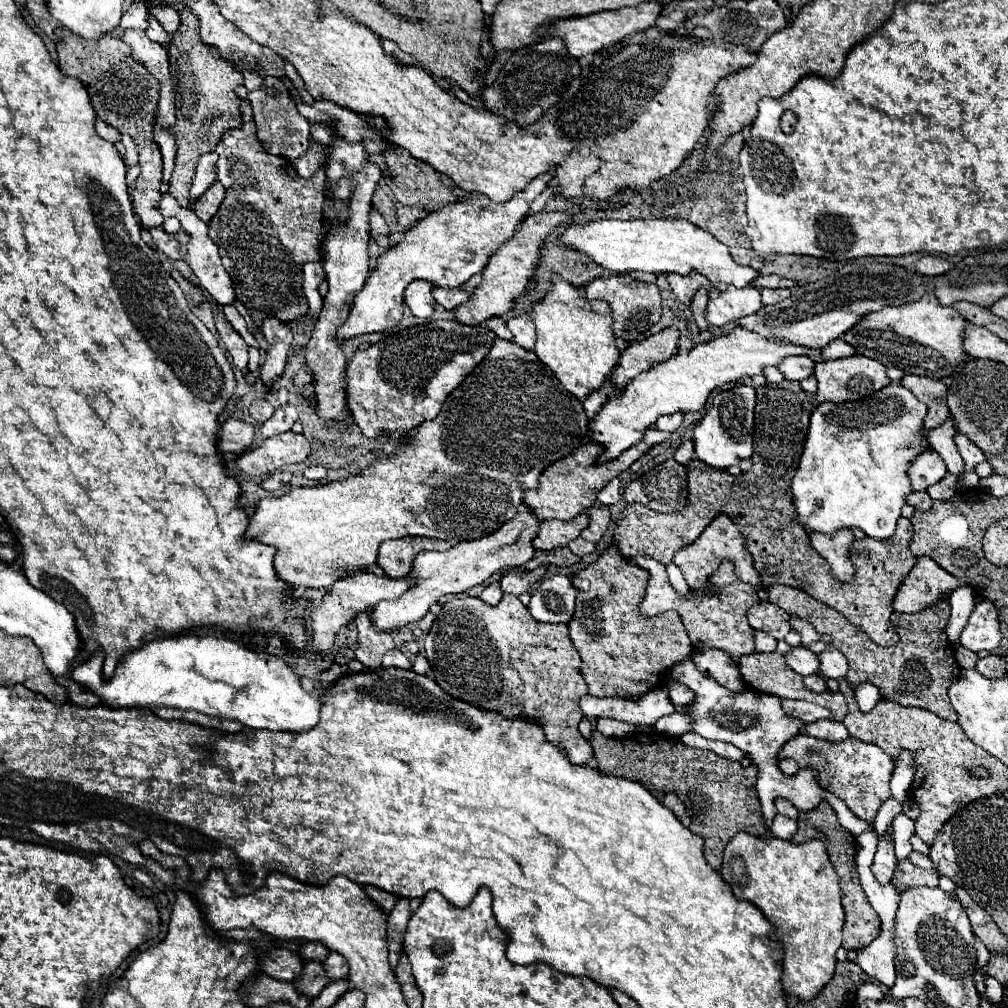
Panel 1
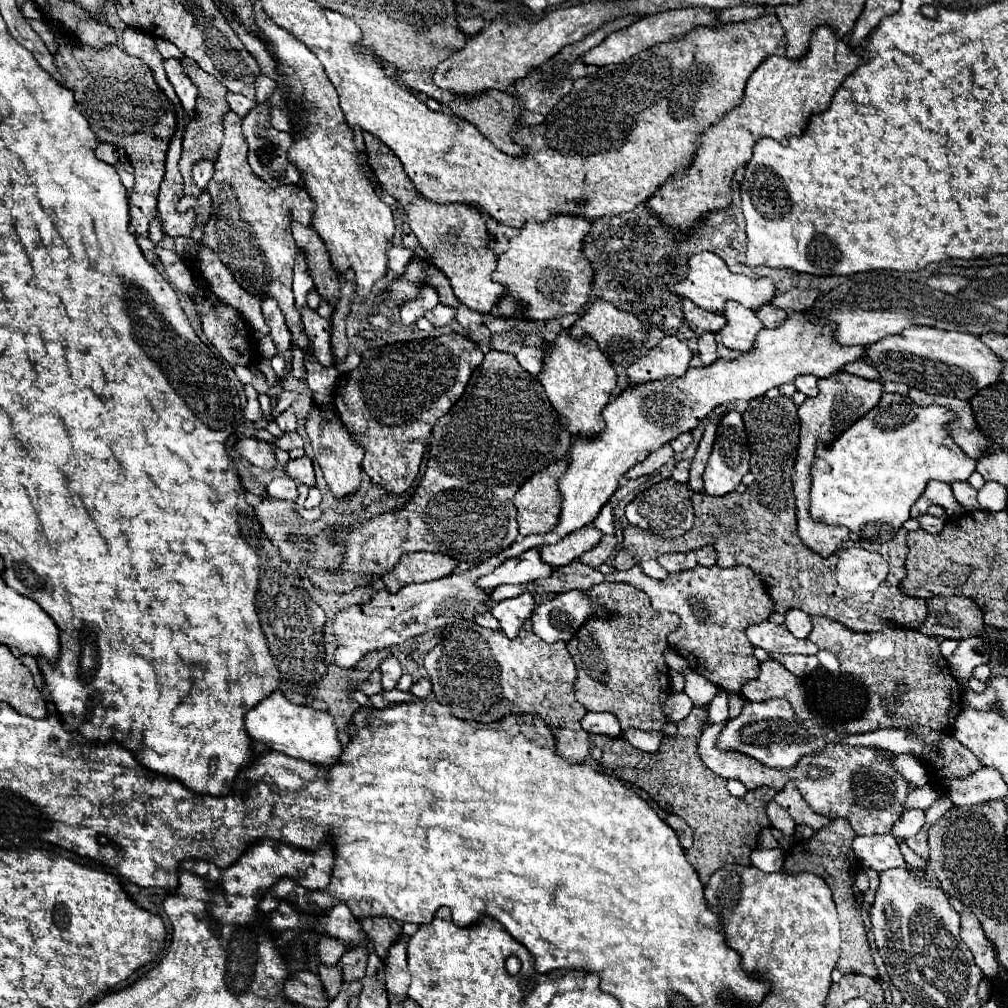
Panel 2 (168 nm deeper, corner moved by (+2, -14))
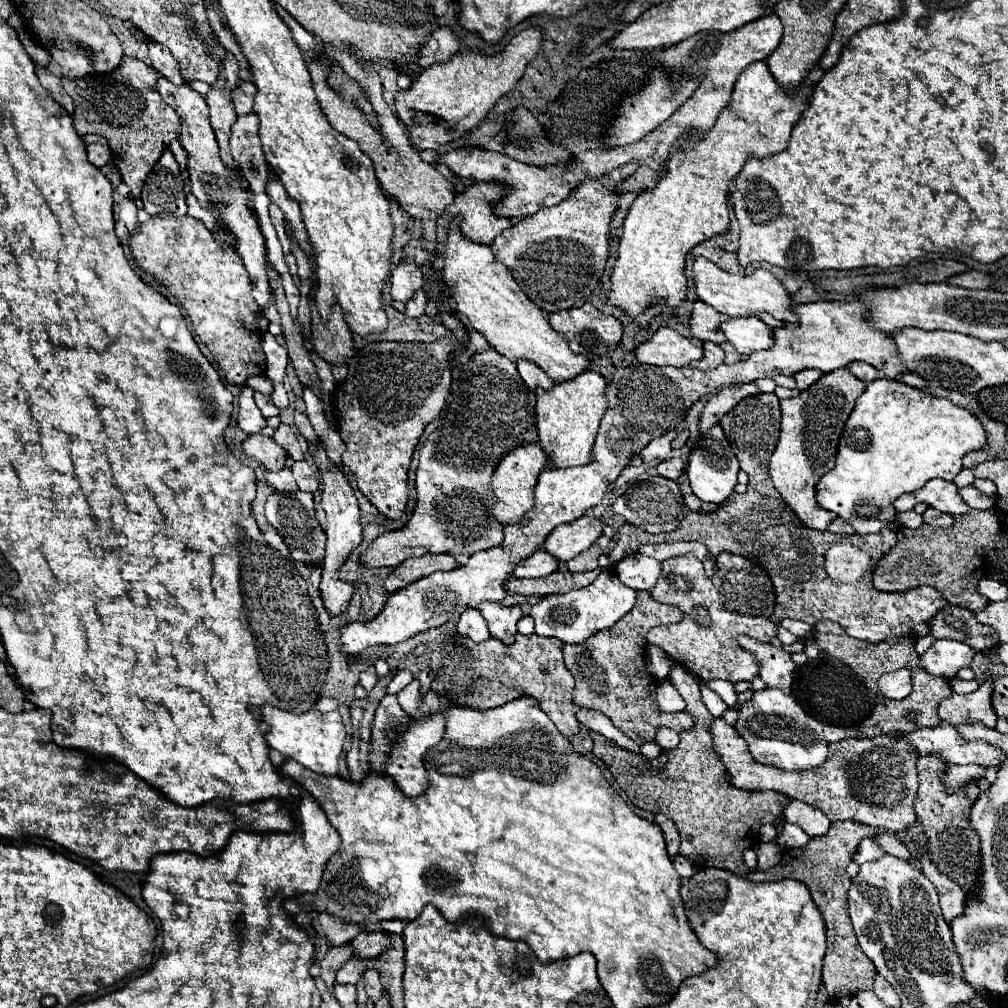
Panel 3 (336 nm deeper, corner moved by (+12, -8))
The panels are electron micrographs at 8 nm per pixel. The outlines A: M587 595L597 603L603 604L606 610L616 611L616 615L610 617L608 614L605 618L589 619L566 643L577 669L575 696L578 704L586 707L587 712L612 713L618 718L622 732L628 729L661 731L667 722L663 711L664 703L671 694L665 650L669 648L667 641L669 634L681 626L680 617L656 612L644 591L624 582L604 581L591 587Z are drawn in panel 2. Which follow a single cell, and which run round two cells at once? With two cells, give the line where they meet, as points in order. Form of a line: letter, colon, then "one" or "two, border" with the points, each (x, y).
A: one

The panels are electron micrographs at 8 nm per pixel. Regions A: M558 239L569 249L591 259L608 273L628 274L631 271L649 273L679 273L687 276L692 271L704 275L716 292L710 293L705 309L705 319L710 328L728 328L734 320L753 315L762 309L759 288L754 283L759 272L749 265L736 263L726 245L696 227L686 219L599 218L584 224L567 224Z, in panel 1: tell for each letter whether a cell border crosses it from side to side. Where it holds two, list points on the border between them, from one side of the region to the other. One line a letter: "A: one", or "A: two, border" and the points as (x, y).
A: two, border (753, 283), (740, 287), (729, 285), (724, 290), (716, 292)

